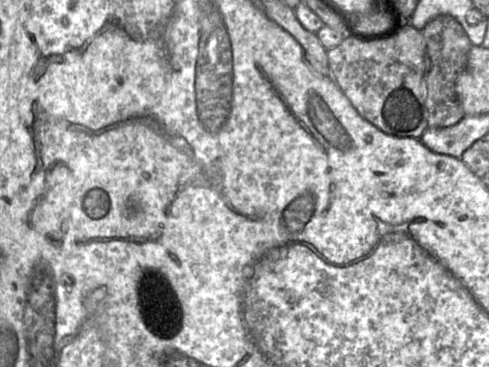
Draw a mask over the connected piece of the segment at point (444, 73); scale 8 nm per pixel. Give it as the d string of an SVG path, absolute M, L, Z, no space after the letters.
M439 15L430 20L421 31L425 43L424 82L428 128L444 128L457 124L464 116L463 107L456 95L457 78L464 71L471 41L461 24L450 15Z

